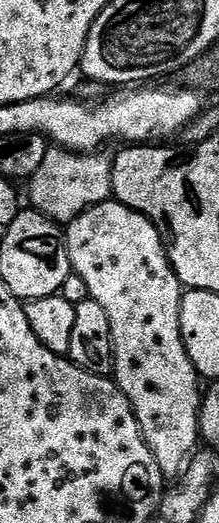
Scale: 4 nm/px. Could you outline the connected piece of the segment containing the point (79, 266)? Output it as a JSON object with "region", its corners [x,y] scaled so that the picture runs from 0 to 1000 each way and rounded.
{"region":[[[493,382],[438,394],[402,394],[384,409],[301,426],[297,461],[329,518],[370,528],[370,535],[388,535],[406,568],[443,574],[443,581],[461,581],[498,604],[525,683],[516,728],[543,736],[553,750],[571,750],[626,795],[662,849],[680,849],[749,916],[813,916],[895,866],[890,851],[918,845],[918,725],[845,673],[826,642],[826,574],[845,549],[822,543],[781,499],[763,495],[753,457],[726,446],[726,434],[703,432],[644,405]]]}

